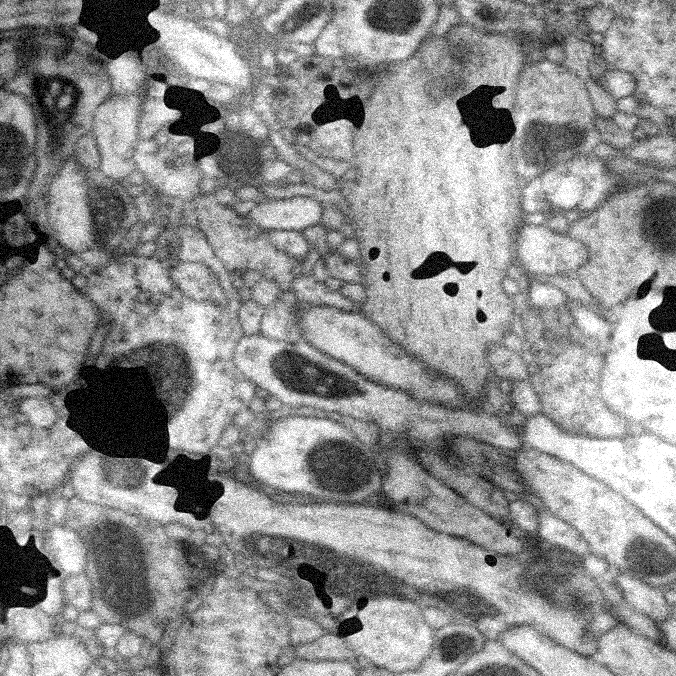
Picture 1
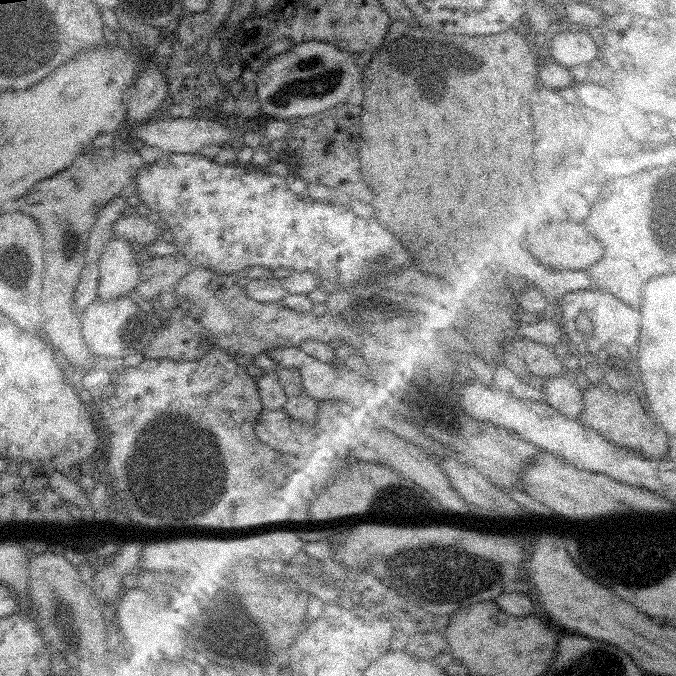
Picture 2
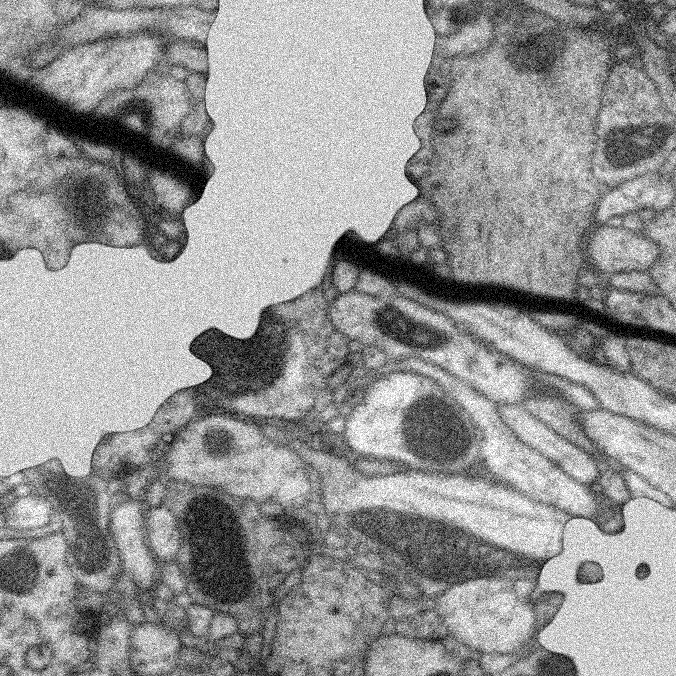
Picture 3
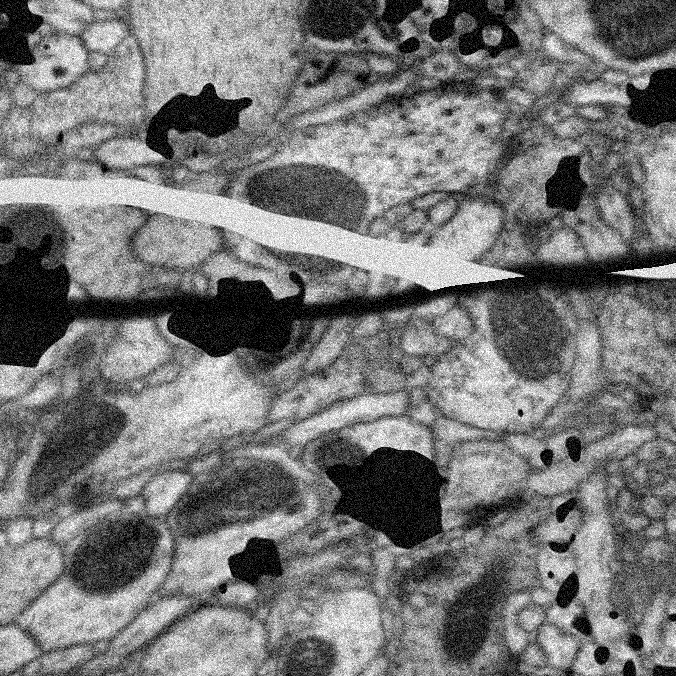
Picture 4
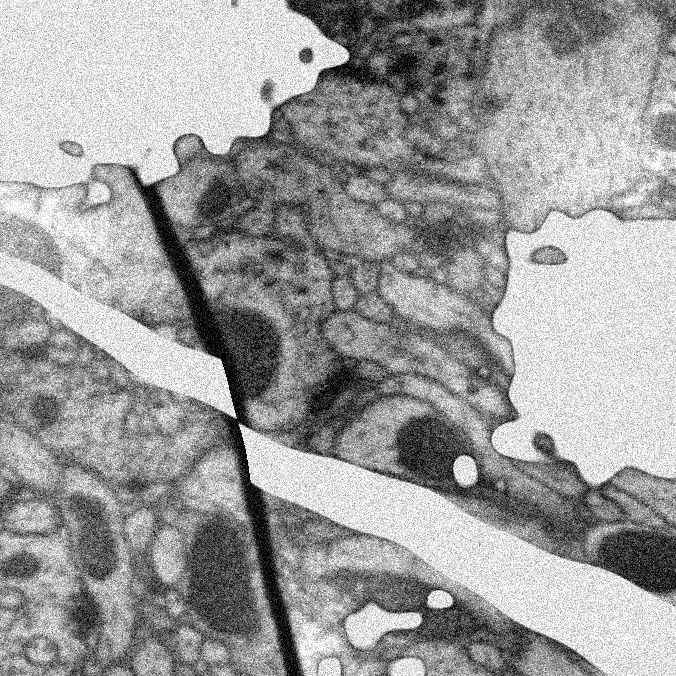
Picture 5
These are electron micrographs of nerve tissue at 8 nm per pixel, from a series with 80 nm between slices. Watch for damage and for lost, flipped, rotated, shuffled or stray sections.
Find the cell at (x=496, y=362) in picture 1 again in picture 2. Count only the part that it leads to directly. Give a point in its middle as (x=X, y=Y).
(x=542, y=362)

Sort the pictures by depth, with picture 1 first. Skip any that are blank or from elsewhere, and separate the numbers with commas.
1, 3, 5, 2, 4

